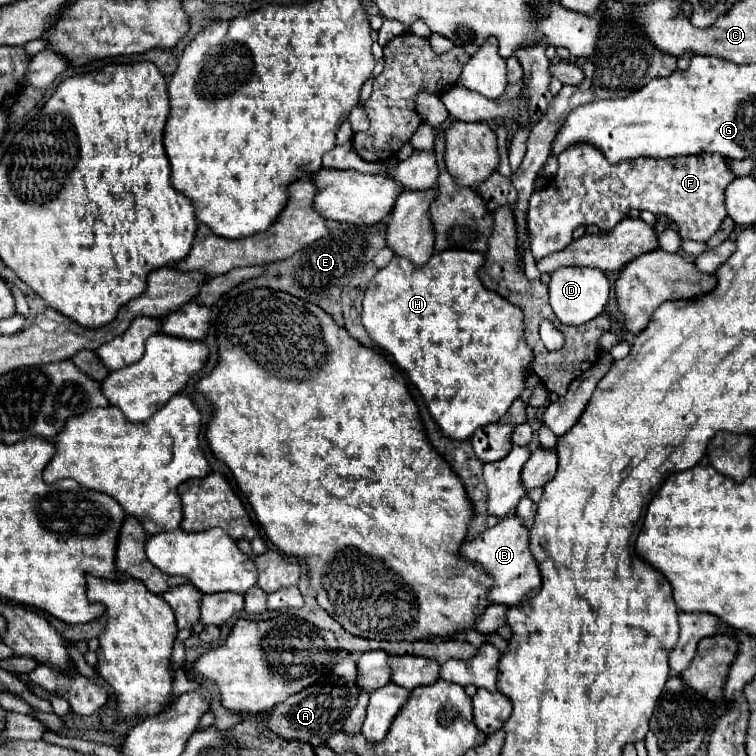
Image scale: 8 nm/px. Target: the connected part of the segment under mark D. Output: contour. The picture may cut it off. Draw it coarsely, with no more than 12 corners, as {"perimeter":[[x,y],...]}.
{"perimeter":[[558,268],[550,304],[562,324],[584,324],[610,298],[598,268]]}

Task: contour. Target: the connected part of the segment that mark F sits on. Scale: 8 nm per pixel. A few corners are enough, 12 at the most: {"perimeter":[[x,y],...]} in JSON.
{"perimeter":[[594,146],[558,156],[530,196],[534,258],[576,226],[614,228],[628,208],[708,242],[728,216],[726,158],[634,158]]}

